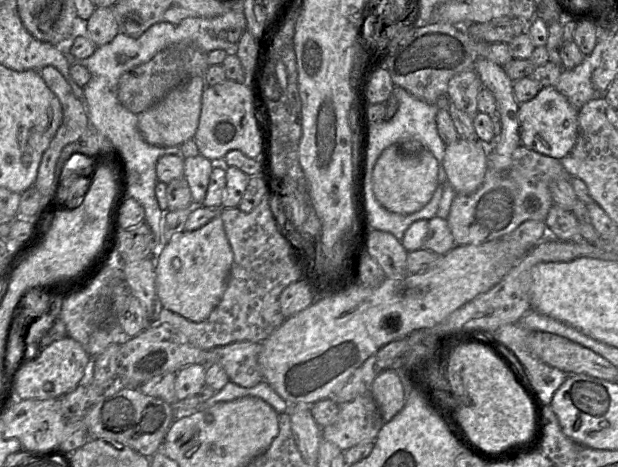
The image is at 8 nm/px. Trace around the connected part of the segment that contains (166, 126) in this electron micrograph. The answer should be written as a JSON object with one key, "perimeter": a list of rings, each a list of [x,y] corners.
{"perimeter":[[[195,76],[172,89],[156,104],[139,113],[137,115],[138,129],[142,138],[147,143],[159,147],[180,146],[192,139],[198,127],[201,99],[205,87],[204,76]]]}

